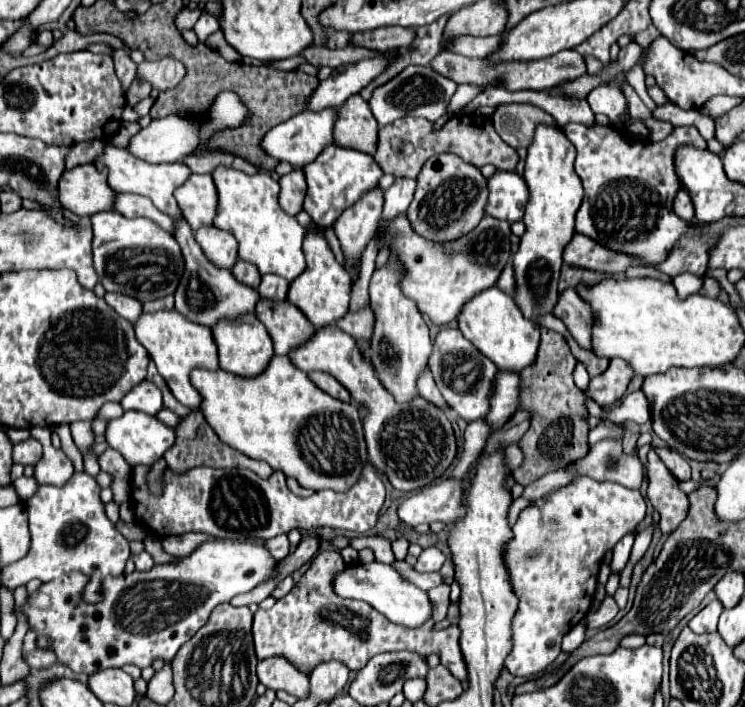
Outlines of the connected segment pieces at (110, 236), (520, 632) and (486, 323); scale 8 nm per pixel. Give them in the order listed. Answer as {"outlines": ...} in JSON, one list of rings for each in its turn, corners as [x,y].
{"outlines":[[[[103,210],[91,216],[93,226],[93,262],[99,282],[107,292],[127,294],[141,304],[175,294],[185,272],[181,248],[171,232],[161,230],[149,218],[125,218],[115,210]]],[[[577,478],[577,482],[573,482],[573,486],[565,486],[565,490],[557,490],[557,494],[553,494],[553,498],[545,498],[545,502],[541,502],[539,508],[527,508],[519,514],[519,520],[513,526],[515,536],[507,544],[507,552],[505,552],[505,562],[507,562],[509,572],[511,572],[511,582],[513,582],[515,594],[519,596],[519,610],[513,618],[513,650],[511,650],[509,658],[505,660],[505,668],[513,676],[533,676],[533,674],[543,672],[549,664],[555,662],[555,658],[561,654],[561,638],[575,624],[579,624],[587,616],[587,610],[591,608],[595,586],[597,586],[597,574],[599,574],[599,566],[601,566],[601,560],[603,560],[605,552],[609,548],[613,548],[625,534],[631,534],[643,518],[645,518],[645,500],[643,500],[639,490],[629,490],[629,488],[625,488],[621,484],[613,484],[613,482],[593,482],[593,478]]],[[[491,286],[465,302],[457,316],[457,322],[461,334],[501,370],[521,372],[525,366],[529,366],[529,362],[533,362],[537,354],[539,328],[533,322],[527,322],[513,298],[501,292],[497,286]]]]}

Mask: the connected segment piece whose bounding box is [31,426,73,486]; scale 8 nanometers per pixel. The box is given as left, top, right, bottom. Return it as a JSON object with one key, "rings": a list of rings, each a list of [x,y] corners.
{"rings":[[[35,426],[35,428],[31,428],[31,436],[43,444],[43,458],[35,464],[33,478],[37,480],[39,486],[43,486],[43,484],[63,486],[73,476],[71,460],[65,456],[63,450],[53,448],[49,428]]]}

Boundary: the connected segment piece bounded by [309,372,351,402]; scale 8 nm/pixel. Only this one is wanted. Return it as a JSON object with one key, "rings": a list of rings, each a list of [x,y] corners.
{"rings":[[[311,372],[309,378],[313,380],[313,384],[317,388],[321,388],[323,392],[327,392],[329,396],[341,400],[341,402],[351,402],[351,394],[345,390],[345,386],[341,386],[341,382],[337,382],[331,374],[325,372]]]}

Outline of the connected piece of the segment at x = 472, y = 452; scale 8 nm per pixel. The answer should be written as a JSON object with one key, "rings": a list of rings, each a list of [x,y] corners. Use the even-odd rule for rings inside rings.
{"rings":[[[483,420],[471,422],[467,426],[467,430],[465,430],[465,446],[463,446],[463,452],[461,452],[461,456],[457,460],[455,472],[449,474],[451,480],[459,480],[459,478],[465,476],[467,468],[473,464],[477,454],[483,450],[483,446],[487,442],[487,436],[489,436],[489,426]]]}

